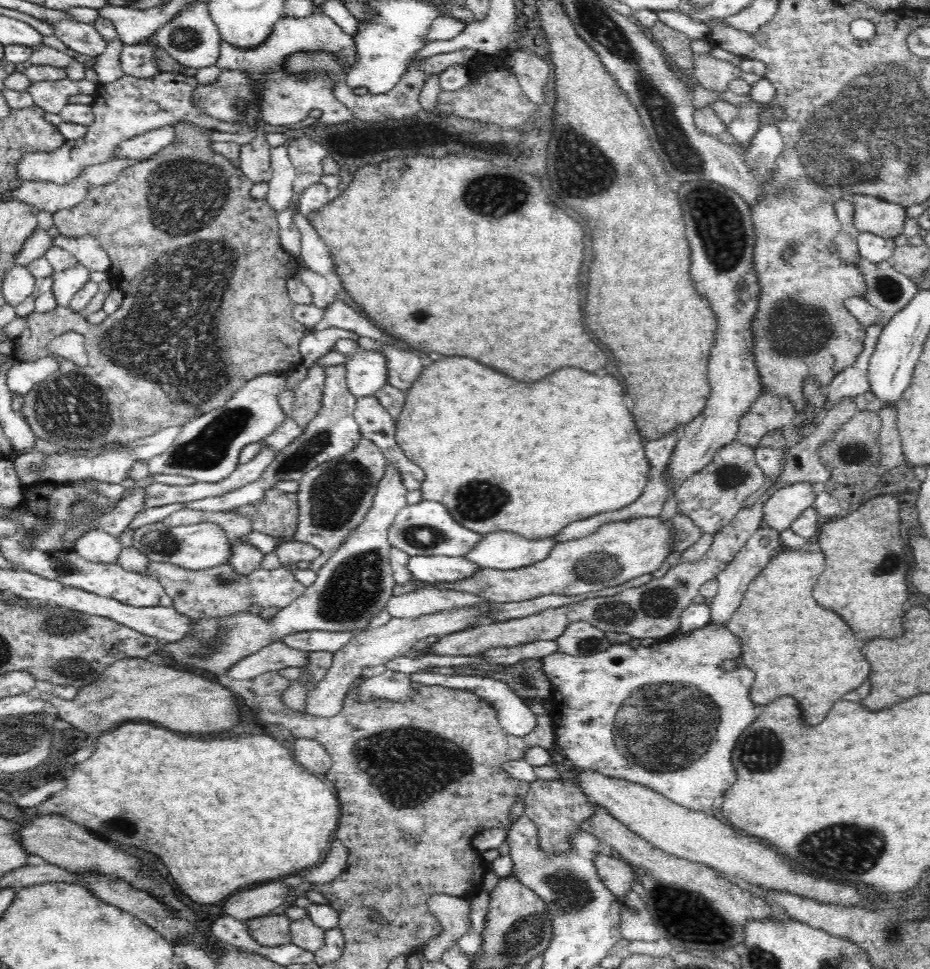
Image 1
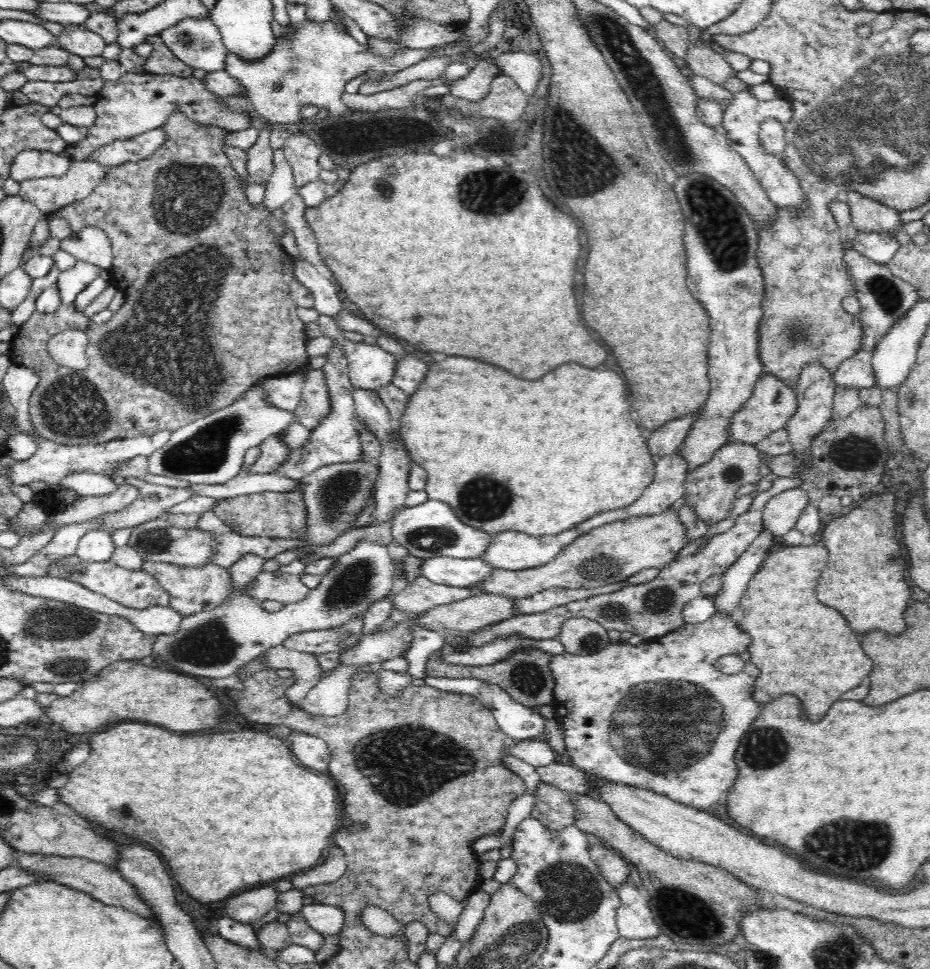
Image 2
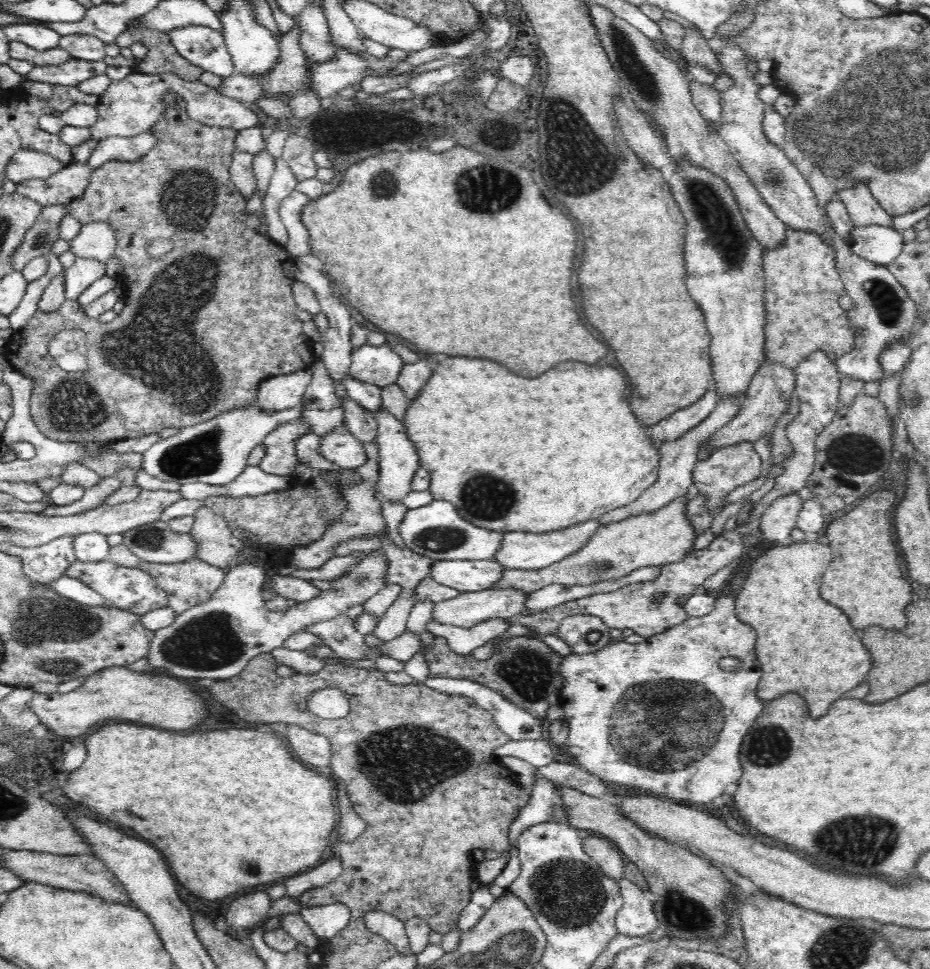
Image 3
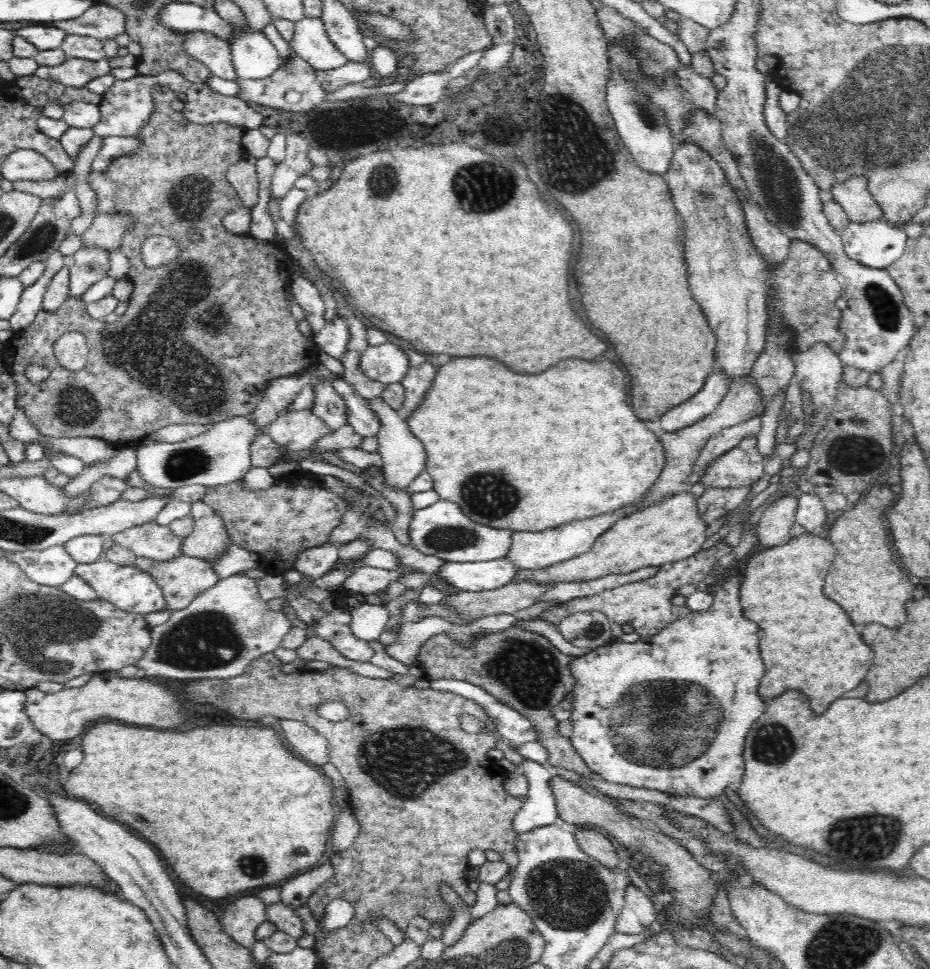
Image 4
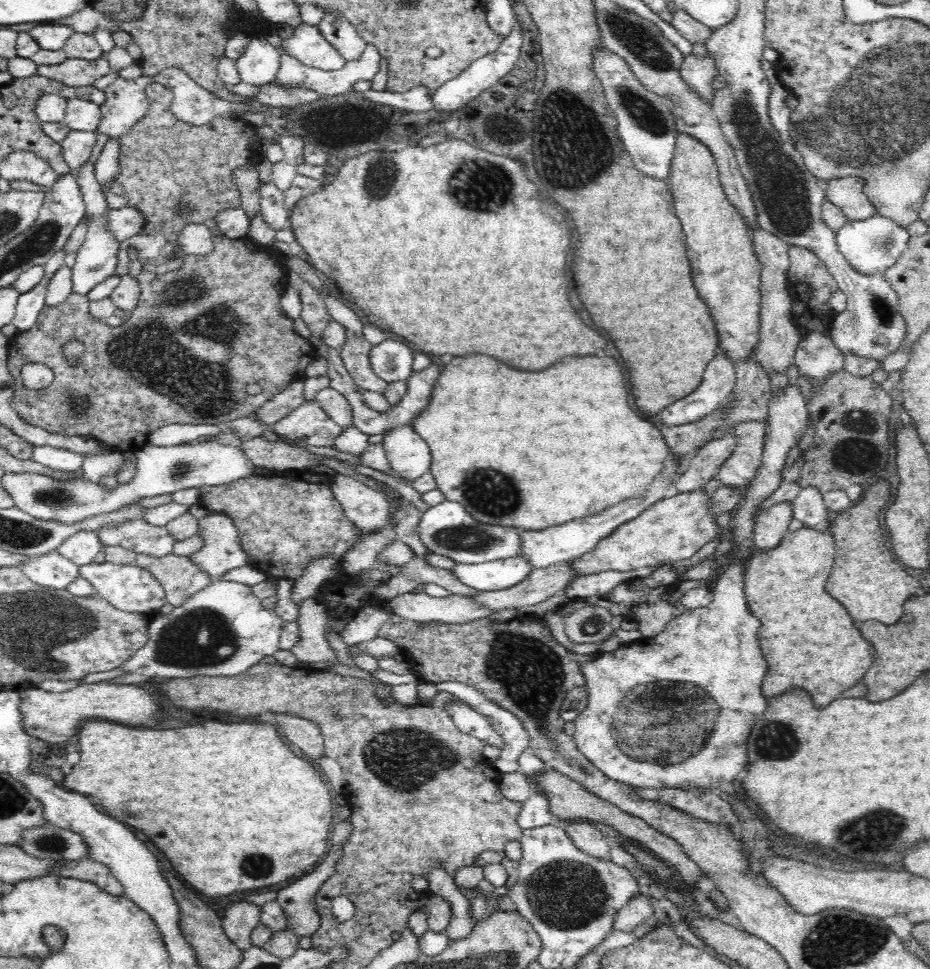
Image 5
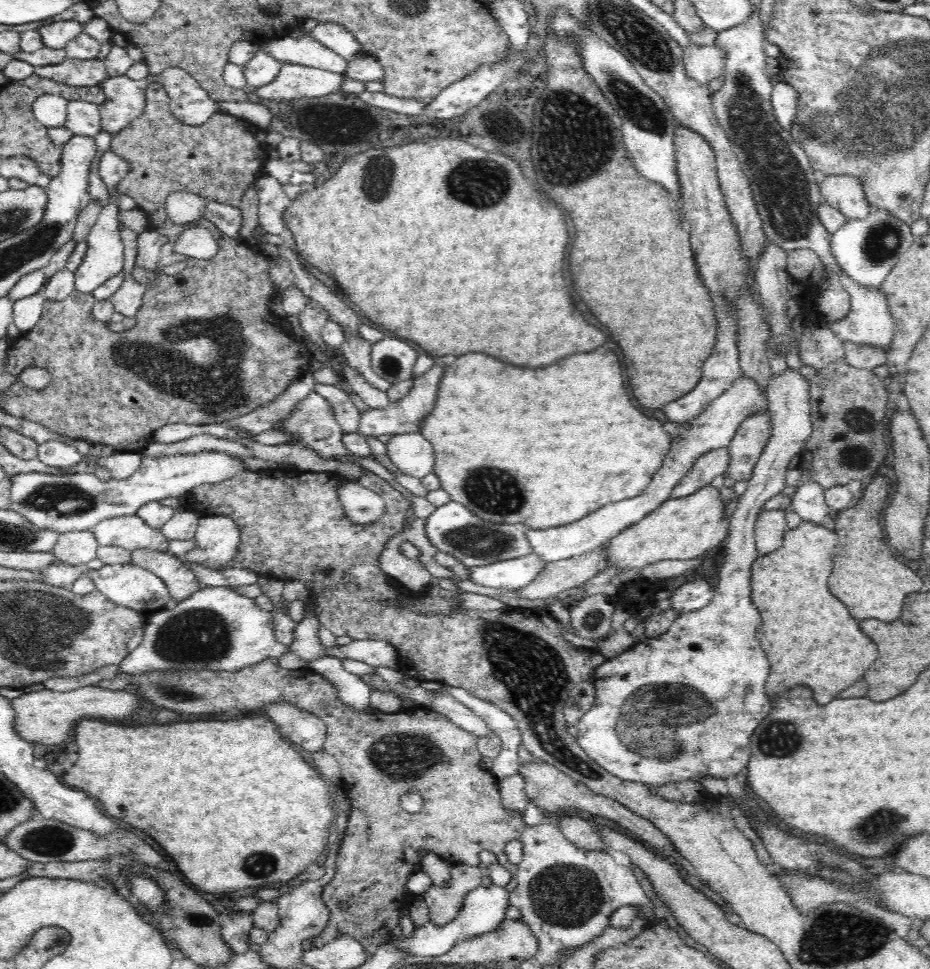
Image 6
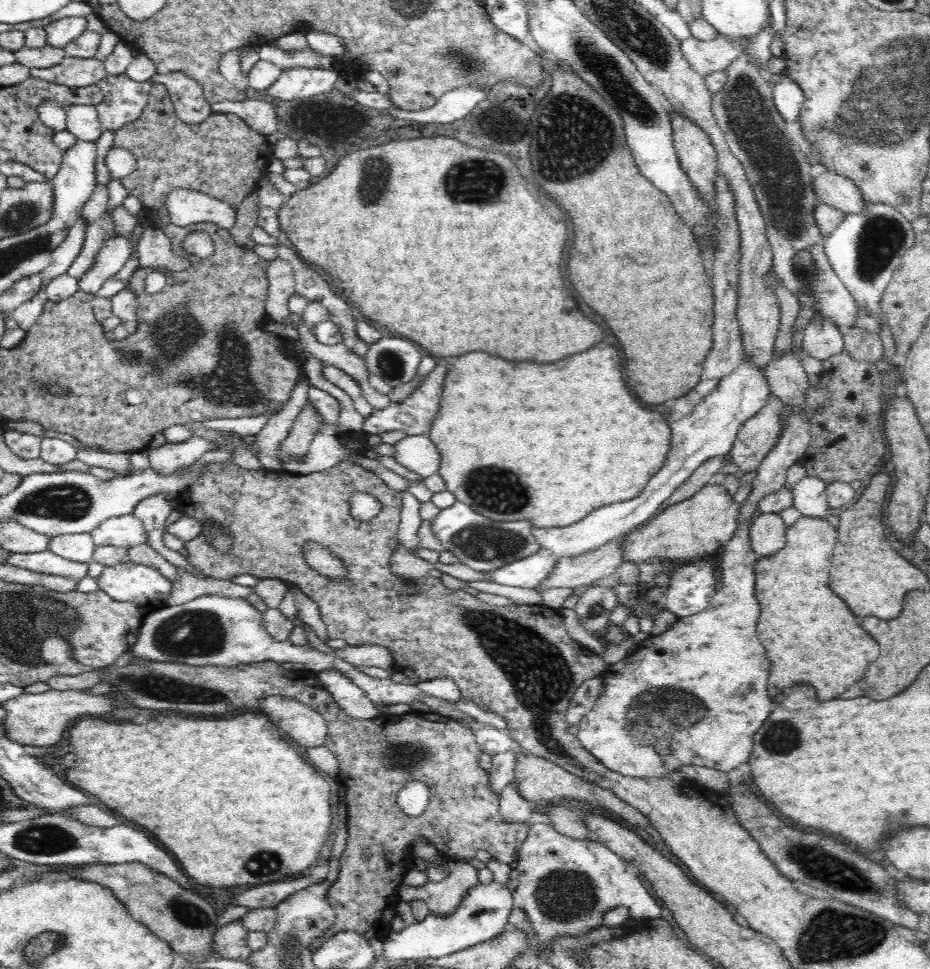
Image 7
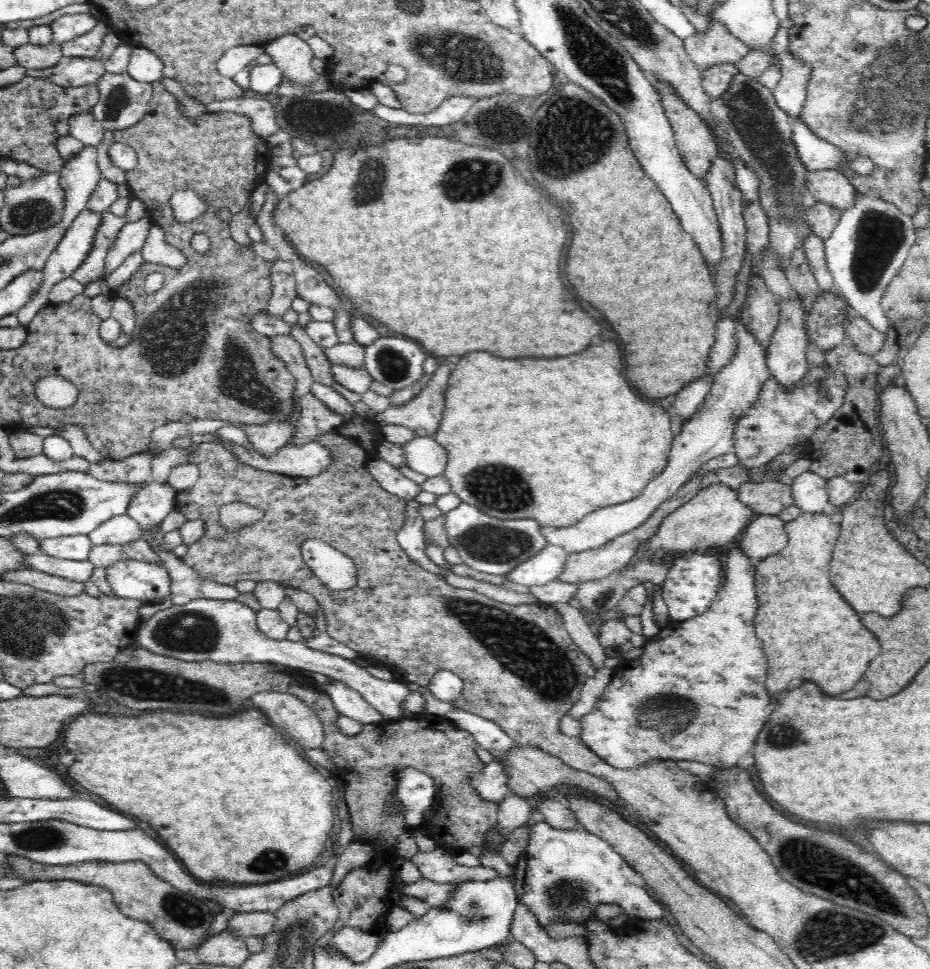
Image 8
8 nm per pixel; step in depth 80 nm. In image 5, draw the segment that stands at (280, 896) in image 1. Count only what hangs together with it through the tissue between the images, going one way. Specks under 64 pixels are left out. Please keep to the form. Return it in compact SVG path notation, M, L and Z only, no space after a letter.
M243 896L240 901L233 902L221 918L224 932L242 951L252 946L250 936L260 924L260 910L261 907L246 901Z

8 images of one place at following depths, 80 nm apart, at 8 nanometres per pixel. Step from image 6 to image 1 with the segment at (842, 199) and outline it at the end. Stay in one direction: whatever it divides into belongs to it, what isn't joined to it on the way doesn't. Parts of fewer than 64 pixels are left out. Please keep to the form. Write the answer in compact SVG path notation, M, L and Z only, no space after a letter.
M854 194L849 199L854 203L854 223L859 233L892 240L903 234L906 207L865 194Z

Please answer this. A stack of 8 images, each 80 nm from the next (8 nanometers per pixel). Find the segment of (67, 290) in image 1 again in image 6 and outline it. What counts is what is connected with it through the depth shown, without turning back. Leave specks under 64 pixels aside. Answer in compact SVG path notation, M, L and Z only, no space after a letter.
M116 187L109 190L109 202L101 210L95 226L92 227L92 231L88 234L86 258L82 260L82 264L78 266L78 270L74 272L75 291L92 293L98 286L105 284L109 278L123 272L124 244L119 232L117 217L119 208L114 197L115 194L119 194Z

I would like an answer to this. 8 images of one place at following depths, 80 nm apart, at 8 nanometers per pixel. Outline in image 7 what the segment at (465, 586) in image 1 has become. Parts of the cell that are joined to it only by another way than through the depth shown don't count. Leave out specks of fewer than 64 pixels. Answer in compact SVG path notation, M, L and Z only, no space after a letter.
M723 485L703 486L692 498L667 506L663 511L659 511L644 524L637 526L634 530L623 535L621 549L623 550L624 562L646 562L648 558L668 558L668 560L685 560L705 557L720 548L725 542L730 540L736 527L739 525L739 508L741 503L734 501L734 496L728 495L728 491Z

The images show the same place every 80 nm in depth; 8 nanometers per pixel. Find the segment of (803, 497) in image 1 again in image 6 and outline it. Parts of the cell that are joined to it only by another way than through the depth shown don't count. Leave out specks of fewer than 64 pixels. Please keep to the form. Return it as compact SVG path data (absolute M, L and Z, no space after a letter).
M786 509L760 511L755 526L755 541L758 556L774 552L782 546L787 532Z

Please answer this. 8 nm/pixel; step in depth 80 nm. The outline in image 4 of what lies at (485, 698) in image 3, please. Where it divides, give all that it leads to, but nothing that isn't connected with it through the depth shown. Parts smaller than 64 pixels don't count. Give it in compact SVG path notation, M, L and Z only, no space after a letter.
M451 678L429 680L429 686L437 691L462 695L482 707L490 716L492 723L497 726L498 733L511 743L514 750L524 746L526 742L537 741L537 731L524 714L498 701L482 687L466 680Z

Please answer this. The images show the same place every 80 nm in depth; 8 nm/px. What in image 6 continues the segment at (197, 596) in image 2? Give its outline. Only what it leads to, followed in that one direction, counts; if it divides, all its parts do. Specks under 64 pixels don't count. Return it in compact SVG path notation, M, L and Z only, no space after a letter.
M138 549L132 551L132 564L152 571L164 581L172 600L182 602L202 588L196 573L168 552Z

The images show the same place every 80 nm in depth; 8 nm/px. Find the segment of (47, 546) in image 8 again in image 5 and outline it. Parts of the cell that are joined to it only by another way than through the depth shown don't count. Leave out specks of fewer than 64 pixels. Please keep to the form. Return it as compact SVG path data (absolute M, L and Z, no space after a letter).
M82 530L72 534L68 540L57 548L63 557L68 558L78 566L94 563L103 544L97 532Z

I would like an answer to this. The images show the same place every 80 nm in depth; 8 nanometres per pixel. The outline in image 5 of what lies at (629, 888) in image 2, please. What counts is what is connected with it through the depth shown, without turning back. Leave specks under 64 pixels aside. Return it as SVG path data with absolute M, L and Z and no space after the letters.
M642 893L632 895L632 898L618 910L613 928L622 932L632 932L640 924L644 924L652 914L654 914L654 909L646 896Z

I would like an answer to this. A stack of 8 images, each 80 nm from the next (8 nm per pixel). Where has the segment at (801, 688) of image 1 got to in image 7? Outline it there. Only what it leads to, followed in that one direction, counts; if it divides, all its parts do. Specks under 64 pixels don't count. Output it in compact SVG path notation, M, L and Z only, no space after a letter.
M801 516L785 535L784 548L757 560L754 567L756 598L762 606L758 636L772 660L768 692L776 696L786 686L806 682L816 688L822 702L828 702L864 676L868 664L880 656L880 648L828 586L837 529L825 518Z

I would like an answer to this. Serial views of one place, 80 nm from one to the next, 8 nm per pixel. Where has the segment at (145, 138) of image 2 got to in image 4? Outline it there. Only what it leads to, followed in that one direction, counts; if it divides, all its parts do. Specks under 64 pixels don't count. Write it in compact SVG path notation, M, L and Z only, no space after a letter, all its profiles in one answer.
M107 136L103 138L102 146L91 164L91 170L103 173L113 160L134 154L138 148L138 137Z

